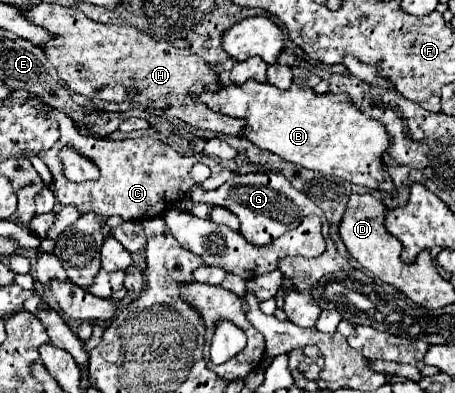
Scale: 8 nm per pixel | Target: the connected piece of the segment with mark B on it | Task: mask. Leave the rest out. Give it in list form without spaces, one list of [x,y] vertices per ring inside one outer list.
[[[250,81],[222,87],[222,91],[216,93],[206,91],[206,95],[200,95],[196,101],[202,101],[212,111],[246,119],[246,139],[294,165],[338,175],[368,189],[380,189],[390,195],[396,193],[390,175],[384,171],[384,153],[390,145],[384,125],[364,115],[344,93],[318,95],[308,85],[292,85],[282,91],[270,83]]]

